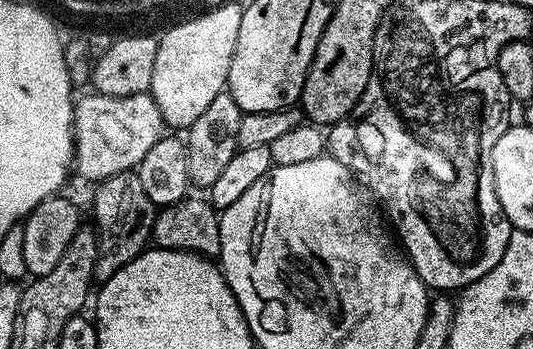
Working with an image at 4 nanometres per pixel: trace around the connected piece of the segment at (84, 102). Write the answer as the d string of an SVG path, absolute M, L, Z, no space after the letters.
M150 92L125 98L90 94L74 101L75 158L73 168L87 180L98 182L113 174L138 169L141 158L149 154L153 142L165 135L161 110Z

